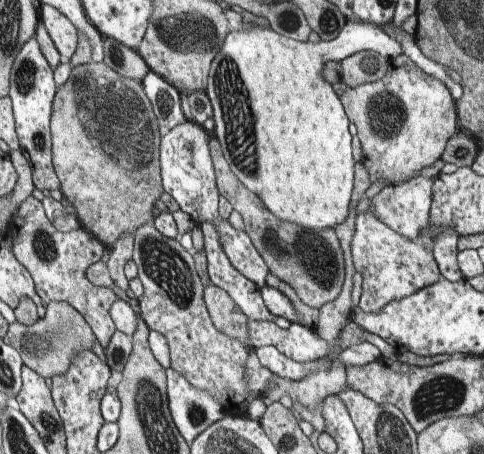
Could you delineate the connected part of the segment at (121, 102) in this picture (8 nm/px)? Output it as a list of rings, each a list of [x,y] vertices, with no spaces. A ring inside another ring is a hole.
[[[103,62],[73,68],[53,103],[52,135],[54,163],[62,184],[60,190],[73,204],[83,229],[111,247],[123,232],[129,231],[134,236],[143,223],[153,222],[155,217],[151,210],[155,200],[163,194],[161,134],[152,100],[149,100],[142,81],[121,76]]]

